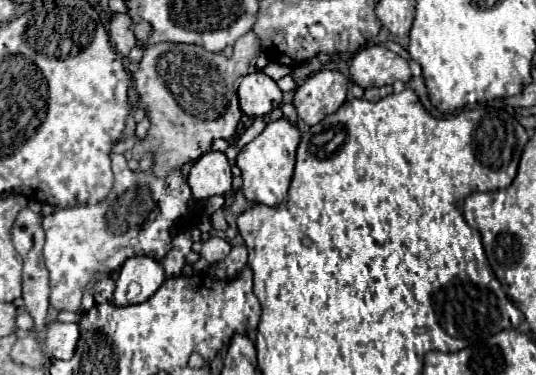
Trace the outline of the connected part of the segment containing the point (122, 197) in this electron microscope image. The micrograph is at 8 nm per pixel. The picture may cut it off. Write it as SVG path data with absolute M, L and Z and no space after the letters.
M110 153L114 167L114 189L98 205L54 211L42 219L46 233L44 263L50 273L50 305L54 309L78 311L82 293L96 271L110 273L126 259L148 255L162 259L172 247L174 225L196 209L196 201L180 171L158 179L150 171L130 171L124 155Z

